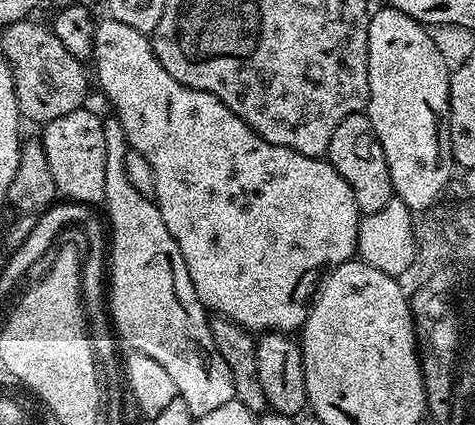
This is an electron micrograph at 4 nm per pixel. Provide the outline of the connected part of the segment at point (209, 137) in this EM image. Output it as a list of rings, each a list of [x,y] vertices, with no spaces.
[[[109,16],[103,17],[94,27],[94,56],[92,65],[96,75],[96,86],[106,93],[108,101],[114,105],[113,117],[120,120],[126,133],[129,149],[140,152],[148,164],[152,164],[152,176],[156,176],[156,192],[153,199],[158,203],[160,216],[164,216],[164,225],[172,232],[172,240],[176,240],[176,248],[180,248],[180,256],[184,256],[184,264],[188,264],[188,276],[192,276],[192,284],[196,288],[196,296],[201,300],[207,311],[232,320],[251,332],[294,332],[305,322],[308,313],[306,293],[313,284],[313,274],[321,275],[327,268],[333,268],[351,261],[358,248],[358,224],[360,215],[358,205],[352,196],[352,188],[336,172],[325,157],[313,158],[304,156],[292,148],[284,148],[280,144],[272,144],[264,140],[232,108],[228,108],[216,96],[208,92],[200,92],[172,80],[168,72],[160,64],[154,54],[151,39],[145,34],[136,32],[136,28],[128,28],[128,24],[120,24],[120,20]]]

